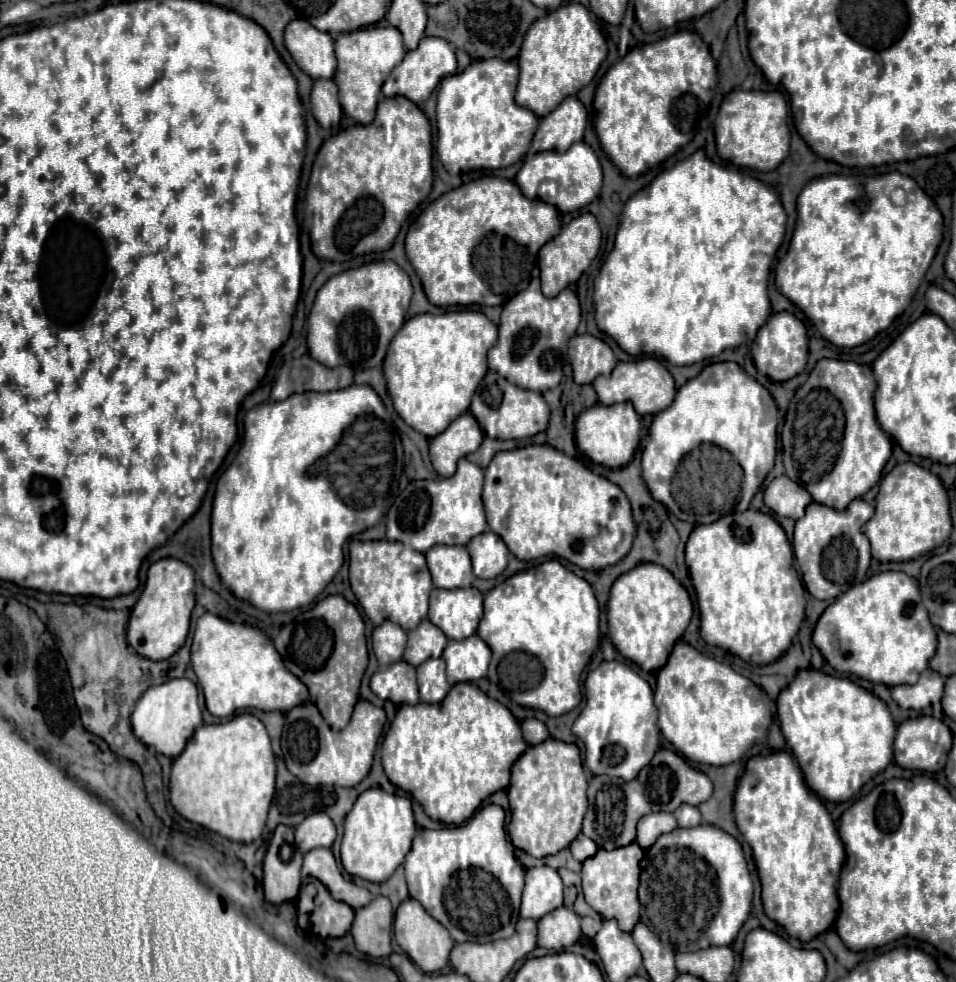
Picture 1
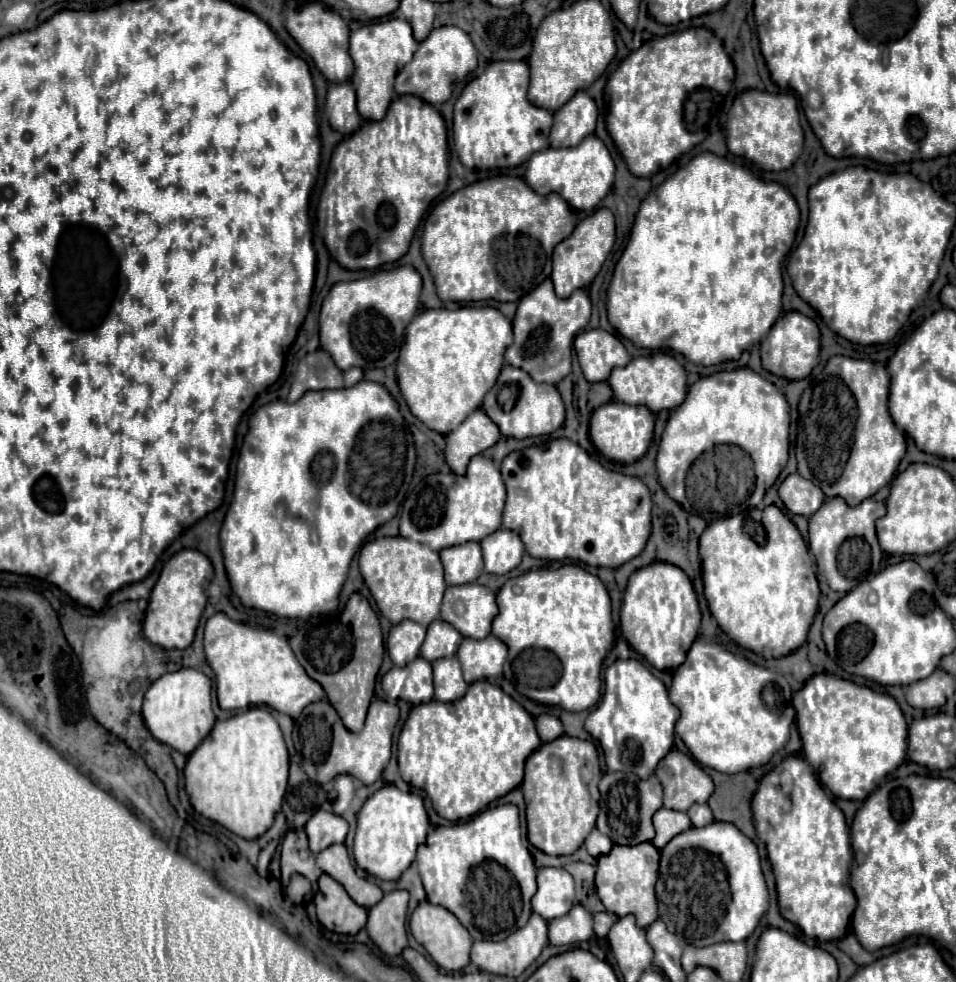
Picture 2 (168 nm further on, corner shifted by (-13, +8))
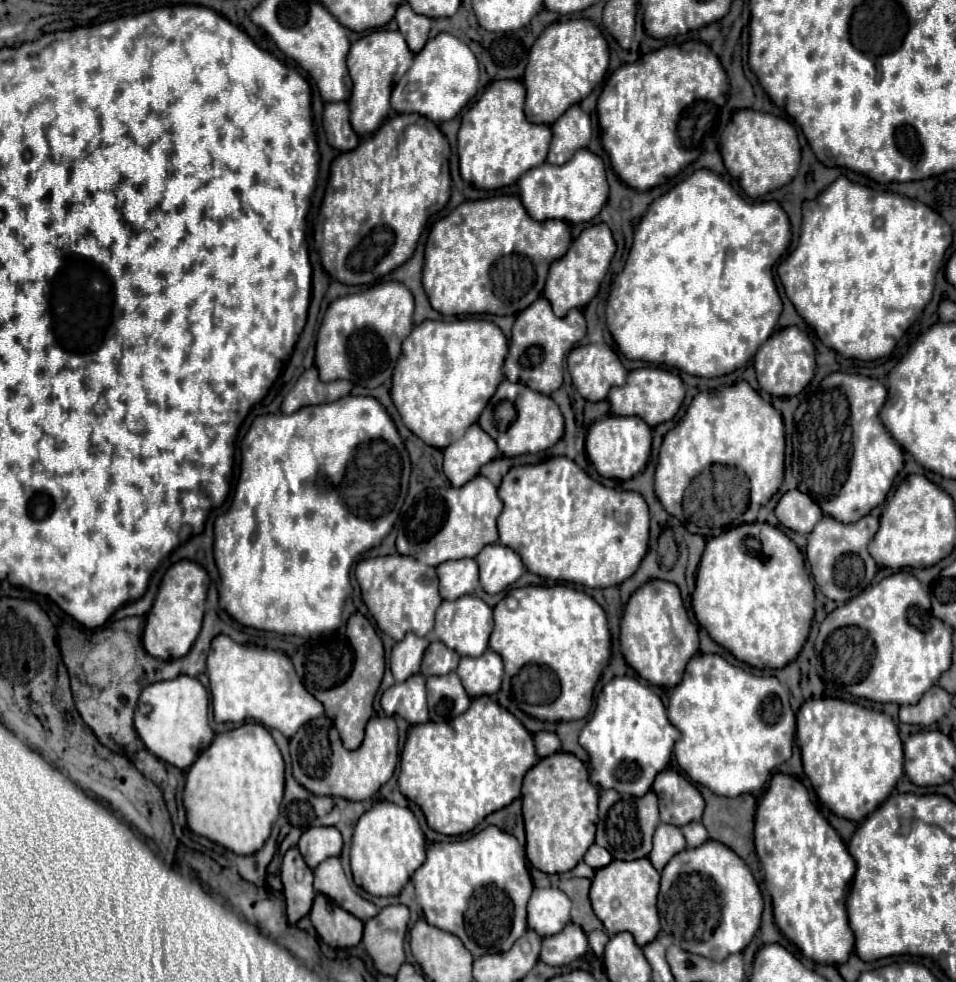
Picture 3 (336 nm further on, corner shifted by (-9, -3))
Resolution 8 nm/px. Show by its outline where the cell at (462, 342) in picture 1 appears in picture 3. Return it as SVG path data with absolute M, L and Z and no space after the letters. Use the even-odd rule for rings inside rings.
M425 320L407 336L397 360L391 398L403 424L425 444L447 448L477 422L503 380L507 338L487 320Z

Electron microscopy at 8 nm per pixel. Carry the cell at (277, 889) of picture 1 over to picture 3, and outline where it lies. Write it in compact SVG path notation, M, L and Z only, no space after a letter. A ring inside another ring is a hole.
M297 848L287 850L281 866L283 892L287 900L289 924L297 924L303 916L309 914L315 890L313 890L313 872L303 862L303 856Z

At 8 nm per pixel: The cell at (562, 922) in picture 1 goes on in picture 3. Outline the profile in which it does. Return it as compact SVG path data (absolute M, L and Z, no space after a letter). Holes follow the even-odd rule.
M567 924L563 932L555 936L543 938L541 944L541 960L549 966L563 966L577 958L581 958L587 952L587 936L577 924Z

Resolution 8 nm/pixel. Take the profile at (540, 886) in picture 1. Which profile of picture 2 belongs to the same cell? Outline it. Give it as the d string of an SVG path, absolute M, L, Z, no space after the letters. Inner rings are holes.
M543 867L537 871L537 893L531 899L533 911L551 921L565 915L575 903L575 881L561 867Z

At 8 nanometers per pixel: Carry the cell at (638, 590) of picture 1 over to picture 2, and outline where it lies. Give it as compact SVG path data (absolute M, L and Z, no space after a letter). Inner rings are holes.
M655 561L629 577L621 605L621 633L655 669L677 669L685 661L691 643L697 639L699 627L701 611L697 595L683 569L665 561Z

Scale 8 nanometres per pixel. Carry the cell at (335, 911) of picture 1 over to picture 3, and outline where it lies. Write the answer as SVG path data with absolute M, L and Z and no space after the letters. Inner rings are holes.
M323 894L315 896L309 918L321 940L331 948L351 948L361 942L363 922Z

